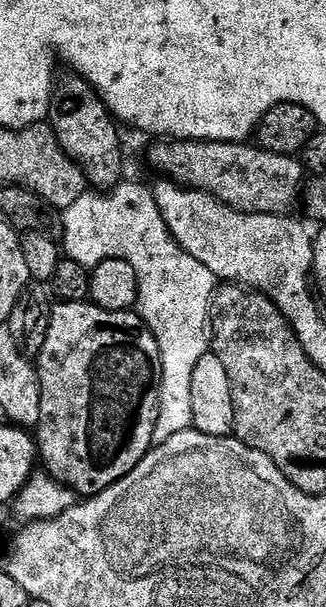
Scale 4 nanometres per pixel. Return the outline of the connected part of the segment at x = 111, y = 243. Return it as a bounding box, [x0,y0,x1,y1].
[62,180,219,447]

